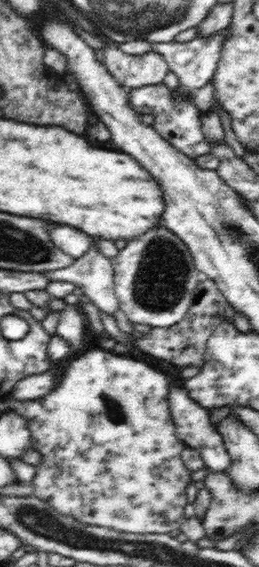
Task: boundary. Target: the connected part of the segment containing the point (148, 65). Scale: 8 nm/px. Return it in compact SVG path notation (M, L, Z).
M74 25L73 29L93 49L101 49L104 52L103 64L110 74L124 87L129 89L141 89L142 87L160 85L164 76L169 72L166 59L156 51L132 56L123 53L117 46L104 45L105 43L92 36L90 32L82 29L80 25Z

